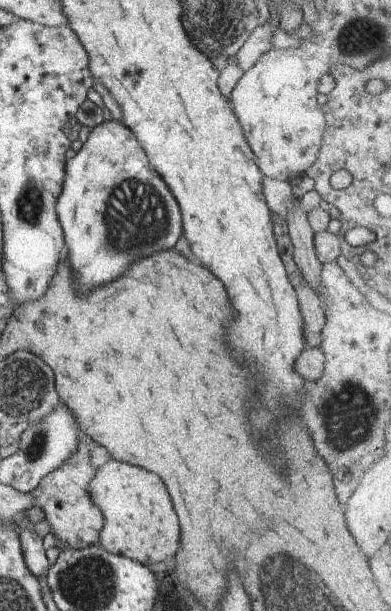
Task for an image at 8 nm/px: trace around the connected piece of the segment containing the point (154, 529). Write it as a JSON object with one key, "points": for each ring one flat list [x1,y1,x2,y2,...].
{"points":[[112,458,97,468,89,494,103,513,99,543,106,551,125,555,145,566,176,555,180,547,180,525,170,495,158,475]]}

